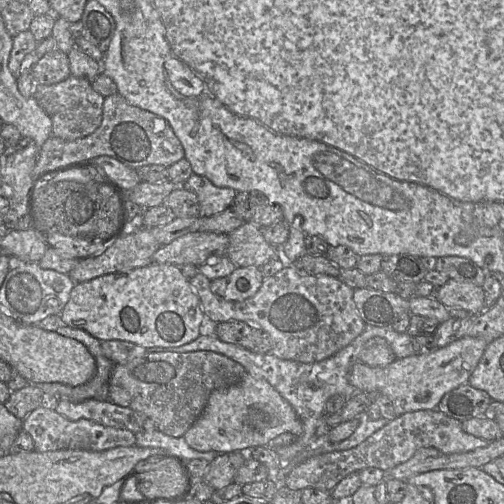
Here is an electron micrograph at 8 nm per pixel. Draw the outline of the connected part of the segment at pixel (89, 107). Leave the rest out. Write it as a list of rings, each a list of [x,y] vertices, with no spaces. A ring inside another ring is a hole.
[[[70,75],[53,85],[39,84],[34,94],[38,104],[52,120],[52,135],[71,141],[93,133],[102,123],[104,97],[94,90],[92,82]]]

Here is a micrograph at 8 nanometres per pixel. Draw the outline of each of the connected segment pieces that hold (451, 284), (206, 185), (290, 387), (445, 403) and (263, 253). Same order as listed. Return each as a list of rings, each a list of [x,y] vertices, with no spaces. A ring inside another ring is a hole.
[[[448,279],[437,290],[436,297],[447,308],[457,307],[475,315],[485,309],[485,292],[482,286]]]
[[[194,173],[182,187],[197,196],[200,217],[211,217],[229,209],[237,194],[232,188],[217,187],[206,177]]]
[[[366,325],[364,331],[349,345],[337,352],[335,355],[314,363],[300,363],[292,360],[283,360],[272,353],[258,354],[250,352],[235,344],[221,341],[217,336],[200,335],[196,340],[178,347],[145,348],[147,353],[172,352],[187,353],[194,351],[212,351],[225,355],[241,364],[248,374],[256,378],[266,380],[294,409],[300,419],[303,432],[299,436],[291,433],[283,433],[269,442],[269,447],[275,449],[282,464],[288,464],[299,453],[308,449],[320,449],[320,453],[343,451],[356,447],[365,441],[374,432],[385,426],[389,421],[381,417],[378,420],[370,420],[365,414],[358,415],[360,423],[356,430],[345,440],[339,443],[331,443],[327,436],[317,437],[315,434],[316,423],[322,417],[327,400],[334,395],[342,395],[349,399],[356,389],[349,383],[349,371],[354,362],[359,362],[358,354],[363,344],[372,337],[384,338],[392,348],[397,359],[405,358],[415,354],[412,346],[412,337],[407,333],[396,332],[391,325],[376,326]]]
[[[466,382],[447,392],[440,400],[437,409],[463,422],[470,418],[484,416],[491,402],[488,393]]]
[[[244,222],[229,233],[228,238],[229,243],[225,256],[236,267],[260,268],[280,251],[264,239],[262,228],[250,222]]]

